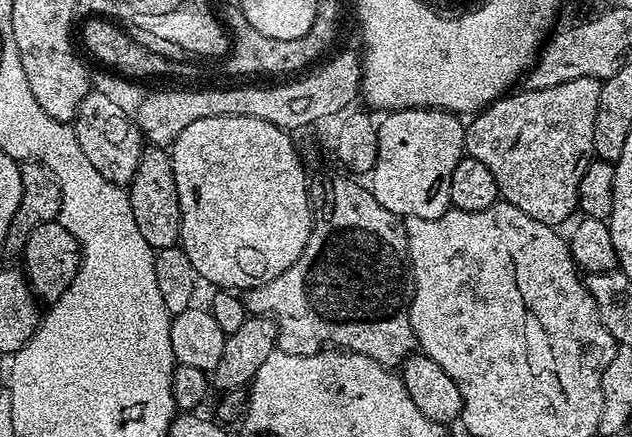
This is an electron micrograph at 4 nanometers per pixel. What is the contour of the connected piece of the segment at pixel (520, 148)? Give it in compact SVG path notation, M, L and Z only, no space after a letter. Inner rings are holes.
M572 78L572 82L560 82L560 86L548 86L548 90L532 90L531 92L518 90L513 94L500 96L494 103L487 104L481 112L477 113L477 115L471 119L474 120L471 124L467 123L465 125L465 155L476 158L476 162L484 162L484 166L488 166L488 170L492 170L492 178L496 178L499 197L501 197L505 203L516 206L516 210L524 210L524 214L528 214L528 218L536 218L536 222L544 222L551 226L562 226L562 223L564 223L570 215L575 215L578 206L580 178L584 178L584 170L589 166L594 156L592 130L596 126L596 106L600 102L601 89L602 81L596 78Z

